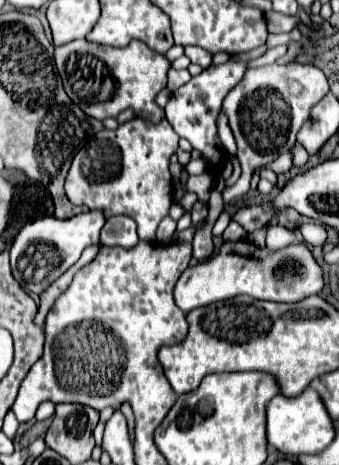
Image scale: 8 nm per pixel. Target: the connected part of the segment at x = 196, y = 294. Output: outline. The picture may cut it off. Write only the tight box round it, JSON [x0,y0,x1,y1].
[175,240,323,314]

